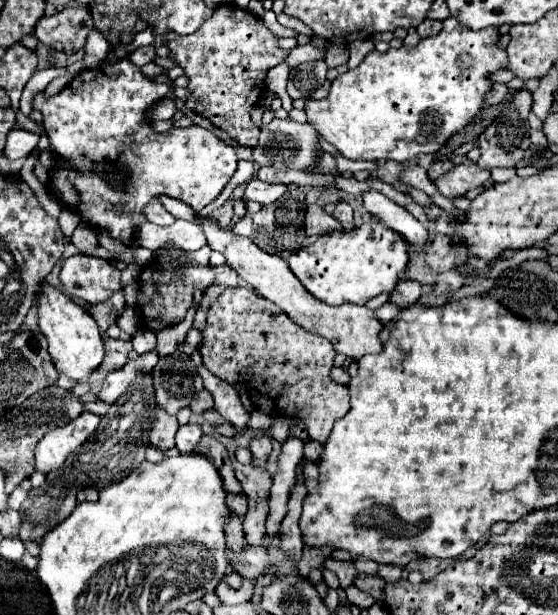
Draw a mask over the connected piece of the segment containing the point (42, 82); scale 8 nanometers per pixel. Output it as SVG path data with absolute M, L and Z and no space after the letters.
M77 61L77 63L69 65L69 67L49 67L49 69L43 69L43 71L35 71L33 77L27 81L27 85L23 89L21 95L21 111L25 115L31 115L35 95L41 93L51 83L51 79L55 79L55 77L71 77L73 79L83 69L85 69L85 63L83 61Z

